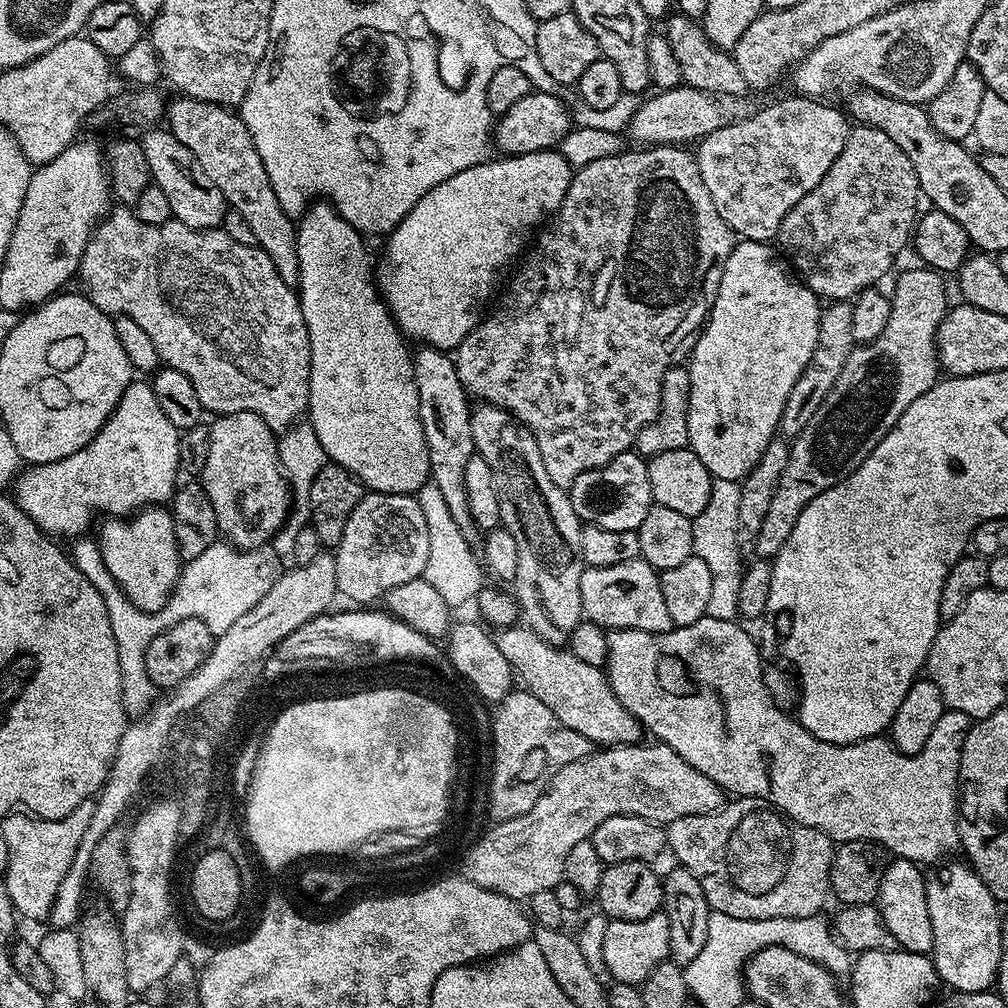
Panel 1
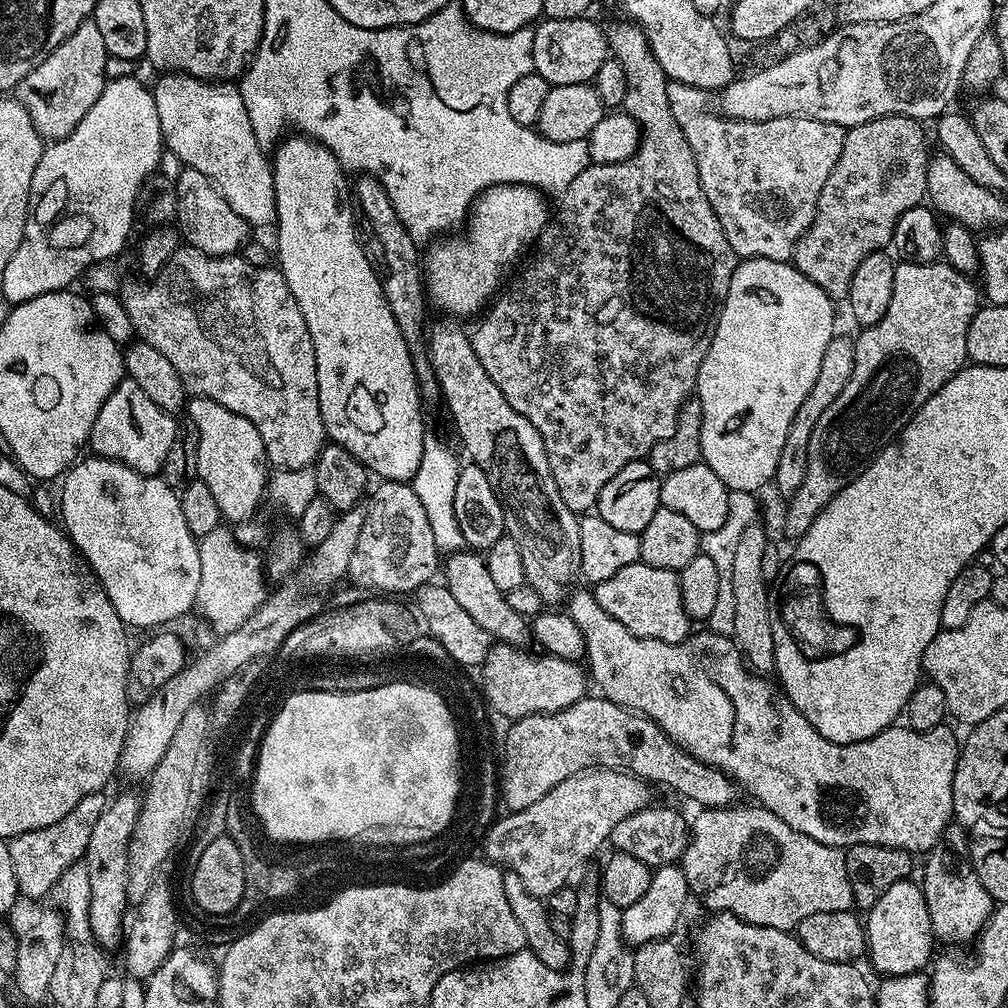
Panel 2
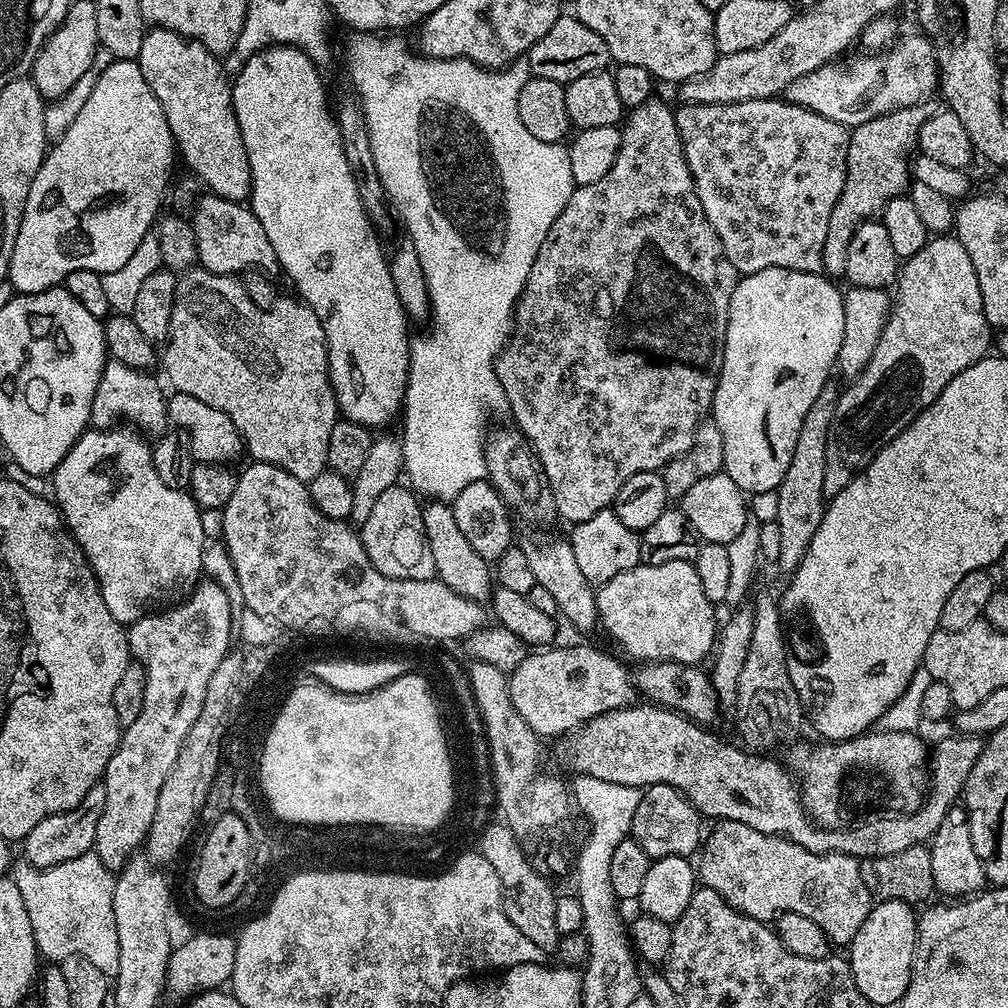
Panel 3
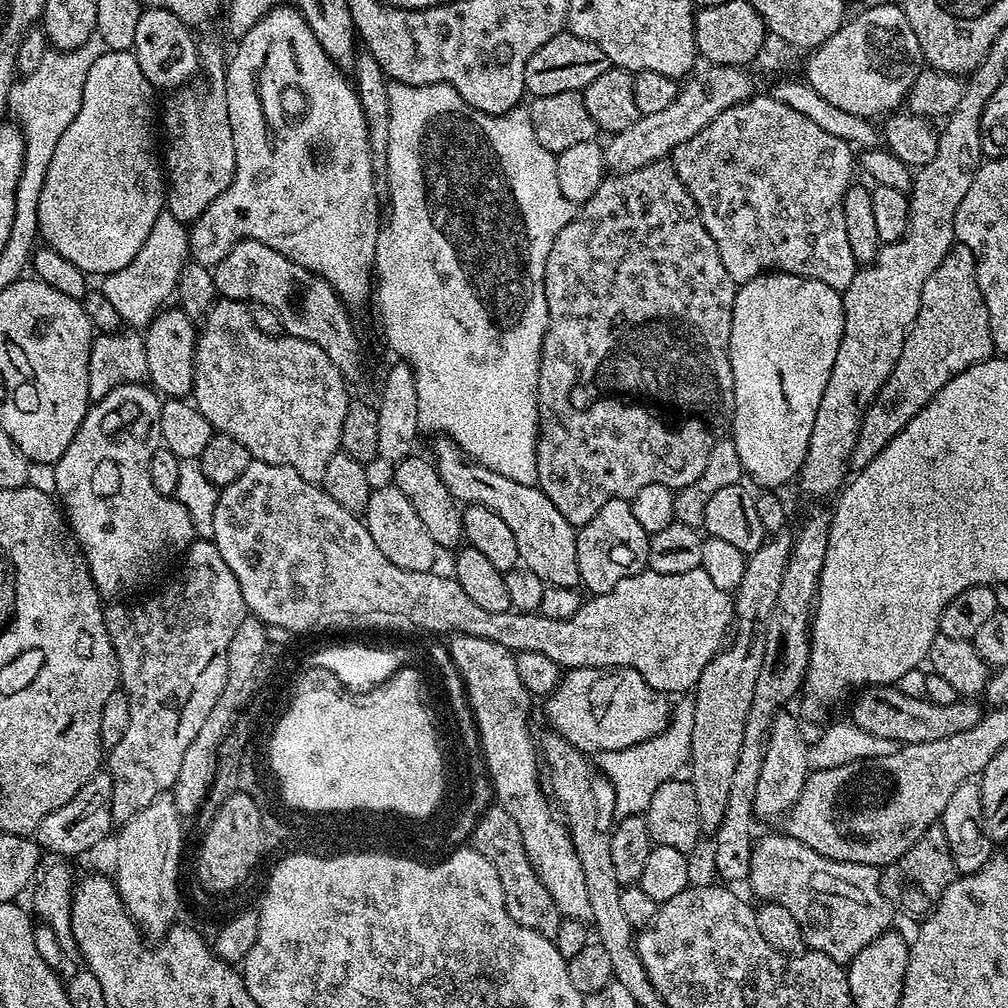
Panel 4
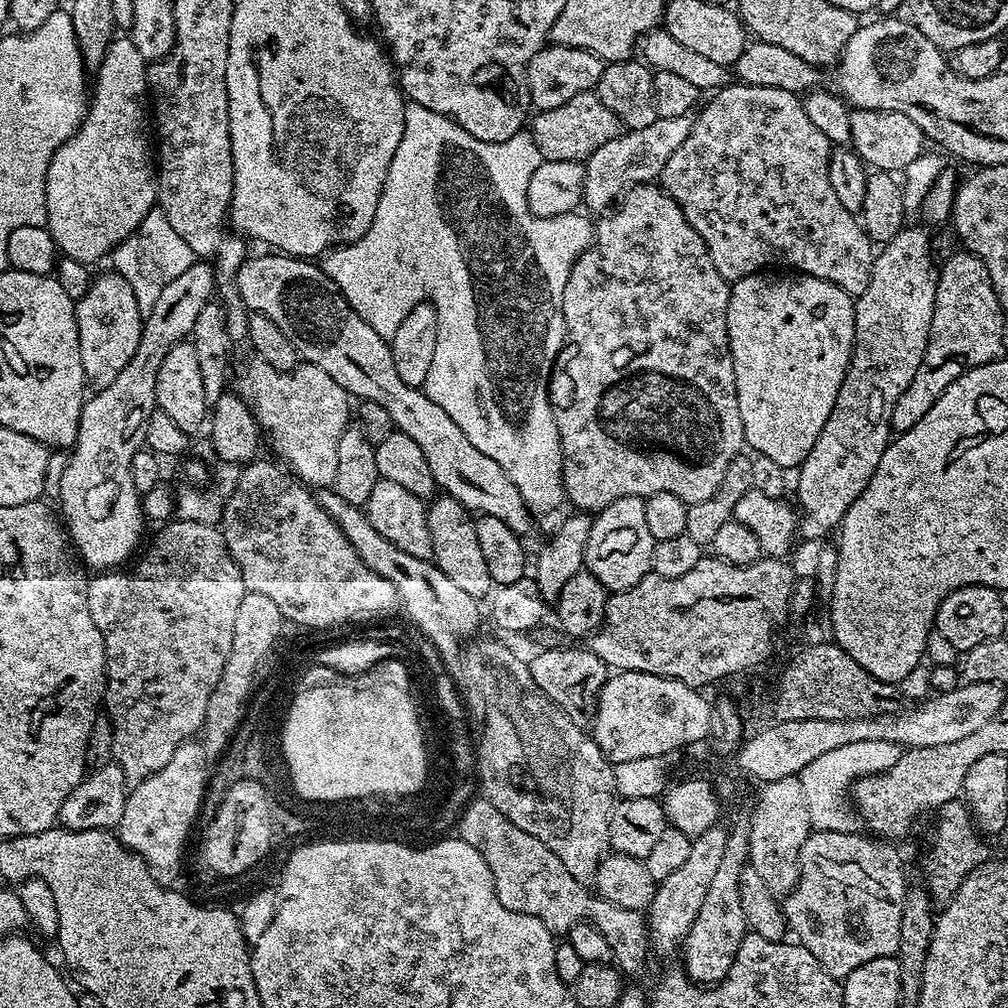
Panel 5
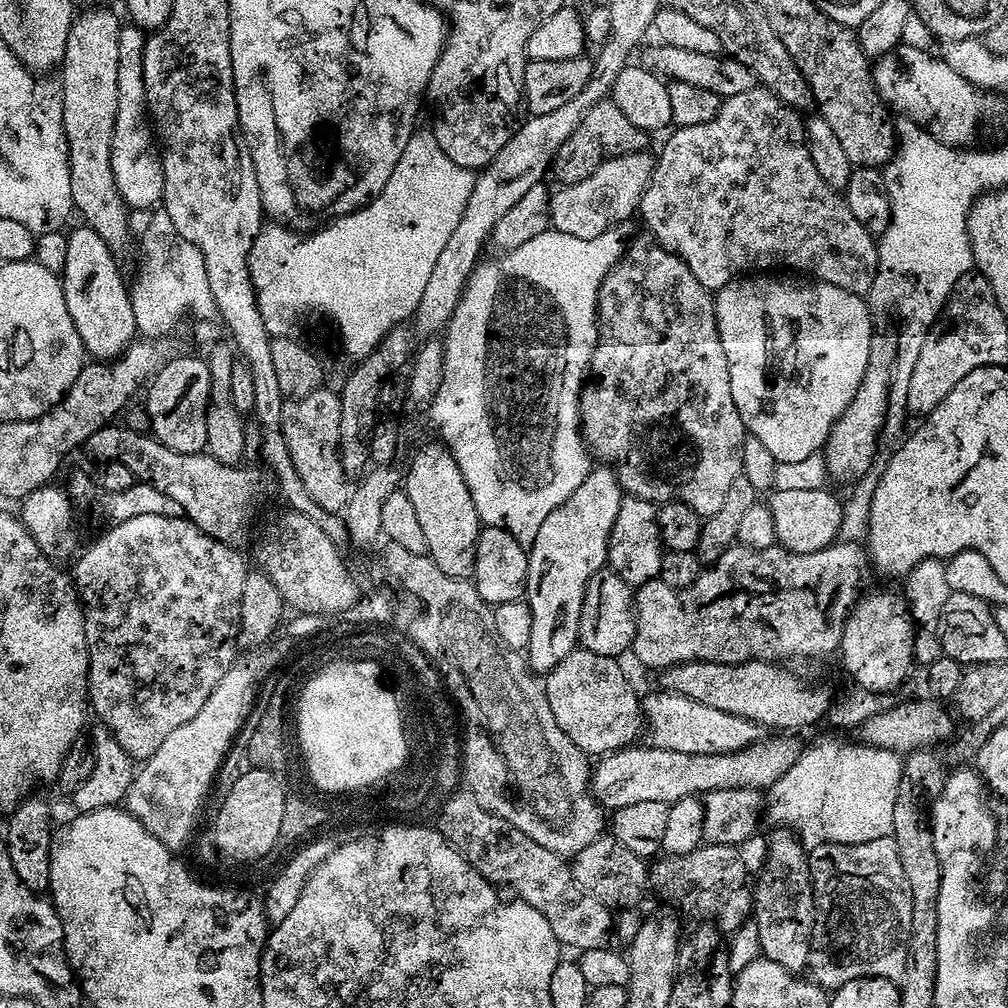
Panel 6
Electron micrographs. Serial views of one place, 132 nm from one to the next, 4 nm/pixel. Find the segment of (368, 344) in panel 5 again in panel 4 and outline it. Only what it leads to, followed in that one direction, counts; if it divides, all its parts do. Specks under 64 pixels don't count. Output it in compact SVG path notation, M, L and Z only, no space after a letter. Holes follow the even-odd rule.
M247 238L237 239L236 245L222 258L222 262L216 264L212 277L217 293L223 299L262 302L278 310L278 318L282 318L287 335L322 346L322 350L326 350L326 358L338 366L345 378L359 374L364 364L360 336L356 333L355 322L348 317L349 305L332 289L330 282L312 275L298 266L298 262L286 258L286 254ZM447 438L437 440L440 441L433 446L431 455L434 457L434 463L442 482L446 482L446 490L450 490L453 498L464 506L481 504L494 510L494 514L498 514L498 518L502 518L502 522L506 522L506 526L510 526L510 531L514 533L514 542L518 542L520 564L534 570L534 574L538 574L538 578L542 578L542 582L546 586L553 584L554 586L576 588L580 584L578 554L576 553L577 529L570 522L566 522L566 518L562 518L562 514L558 514L558 506L554 506L554 502L550 502L550 498L546 498L544 491L536 484L514 482L514 478L506 478L502 474L482 466L476 460L471 460L453 440Z

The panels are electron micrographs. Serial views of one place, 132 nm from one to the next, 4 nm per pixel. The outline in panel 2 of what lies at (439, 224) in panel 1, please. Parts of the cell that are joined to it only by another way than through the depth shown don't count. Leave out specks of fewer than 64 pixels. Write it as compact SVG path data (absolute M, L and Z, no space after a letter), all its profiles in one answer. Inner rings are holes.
M496 184L481 192L468 213L464 236L437 239L427 249L426 296L431 307L433 304L441 308L448 318L479 313L505 283L504 271L519 258L527 244L535 245L548 225L550 204L548 208L544 200L545 193L528 184Z

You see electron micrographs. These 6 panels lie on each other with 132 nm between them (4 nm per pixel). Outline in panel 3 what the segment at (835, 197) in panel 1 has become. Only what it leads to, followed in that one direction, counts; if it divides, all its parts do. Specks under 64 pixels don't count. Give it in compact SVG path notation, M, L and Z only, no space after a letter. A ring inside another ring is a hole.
M921 102L899 108L851 129L846 154L846 182L834 206L834 214L830 214L830 226L827 227L826 242L822 250L823 271L829 277L843 277L846 250L858 226L879 217L887 204L909 191L910 161L917 151L922 126L932 117L934 108L930 105L931 103Z

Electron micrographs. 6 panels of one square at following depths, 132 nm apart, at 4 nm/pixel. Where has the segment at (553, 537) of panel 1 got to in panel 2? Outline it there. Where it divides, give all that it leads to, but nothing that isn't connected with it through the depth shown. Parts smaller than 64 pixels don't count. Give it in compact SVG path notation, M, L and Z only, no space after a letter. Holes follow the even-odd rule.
M444 323L448 324L436 324L433 328L431 325L427 333L428 357L440 384L442 401L456 423L459 447L468 451L467 459L490 478L490 486L498 494L507 535L518 542L522 554L525 581L542 594L544 605L563 605L570 595L571 584L580 576L582 545L578 543L577 513L562 502L562 494L554 486L554 474L550 474L546 446L538 430L494 386L490 374L478 362L478 354L474 354L471 335L456 325L459 323Z

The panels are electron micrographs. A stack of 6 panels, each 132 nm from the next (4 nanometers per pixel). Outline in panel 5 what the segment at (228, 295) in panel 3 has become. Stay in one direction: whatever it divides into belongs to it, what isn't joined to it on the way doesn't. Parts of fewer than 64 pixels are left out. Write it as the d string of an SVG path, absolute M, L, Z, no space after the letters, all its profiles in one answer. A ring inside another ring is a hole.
M259 358L253 361L253 364L237 378L236 386L234 386L235 394L247 402L252 413L256 415L256 421L259 422L261 429L267 435L268 432L272 435L272 444L280 451L281 458L279 459L303 483L316 490L331 489L334 474L338 474L338 438L342 438L344 431L350 427L348 391L338 386L338 382L334 382L334 378L326 374L326 370L318 370L318 366L307 362L297 363L291 370L281 370Z

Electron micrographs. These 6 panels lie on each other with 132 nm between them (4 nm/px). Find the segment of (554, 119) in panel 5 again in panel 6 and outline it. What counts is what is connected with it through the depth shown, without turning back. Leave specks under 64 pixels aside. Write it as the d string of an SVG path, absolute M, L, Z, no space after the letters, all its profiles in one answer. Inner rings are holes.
M599 100L582 118L578 130L574 130L574 134L570 134L566 142L562 142L556 159L552 161L551 171L554 176L556 172L561 185L582 182L582 178L590 178L590 174L594 174L594 170L598 170L598 166L602 166L607 160L645 151L649 147L648 140L649 133L634 126L634 122L630 122L630 118L626 118L626 114L618 110L613 100Z

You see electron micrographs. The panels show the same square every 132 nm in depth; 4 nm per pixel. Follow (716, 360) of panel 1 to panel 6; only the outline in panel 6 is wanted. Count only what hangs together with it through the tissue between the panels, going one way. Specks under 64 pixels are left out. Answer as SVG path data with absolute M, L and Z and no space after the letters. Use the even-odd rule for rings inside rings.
M745 274L719 289L714 299L718 334L722 338L722 350L726 350L726 362L730 366L730 394L734 394L734 406L738 406L738 414L742 418L747 435L758 438L762 446L770 450L777 464L799 462L802 458L819 453L828 441L830 430L838 422L838 418L842 418L854 394L858 394L858 386L862 386L862 378L870 362L870 350L874 339L872 333L874 312L867 299L858 294L850 294L850 290L842 290L842 286L827 284L815 278L797 278L792 274Z

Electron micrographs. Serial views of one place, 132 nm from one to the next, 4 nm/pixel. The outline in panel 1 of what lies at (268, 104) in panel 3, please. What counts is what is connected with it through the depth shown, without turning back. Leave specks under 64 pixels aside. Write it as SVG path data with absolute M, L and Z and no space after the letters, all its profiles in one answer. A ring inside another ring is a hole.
M327 202L309 203L306 214L299 217L298 295L310 338L310 398L306 416L329 461L351 472L368 492L415 494L430 480L426 438L418 418L418 386L414 382L409 345L396 327L388 305L378 295L364 240Z

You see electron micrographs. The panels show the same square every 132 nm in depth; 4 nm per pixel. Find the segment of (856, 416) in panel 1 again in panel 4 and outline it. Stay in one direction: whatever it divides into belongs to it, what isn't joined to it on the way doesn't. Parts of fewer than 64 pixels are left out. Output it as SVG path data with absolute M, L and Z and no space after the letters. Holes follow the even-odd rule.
M957 243L922 286L918 318L904 339L902 354L898 354L898 362L890 378L864 409L854 442L851 467L859 470L874 462L877 454L904 429L906 422L927 406L952 376L989 359L993 352L986 302L976 281L974 254L970 254L966 245Z

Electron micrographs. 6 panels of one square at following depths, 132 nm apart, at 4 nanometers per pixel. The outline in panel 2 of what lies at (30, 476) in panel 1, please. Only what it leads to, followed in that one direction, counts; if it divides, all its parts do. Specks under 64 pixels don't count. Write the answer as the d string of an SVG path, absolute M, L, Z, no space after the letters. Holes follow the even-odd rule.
M132 379L120 381L102 402L102 410L98 410L98 418L94 418L90 448L97 456L108 460L117 460L147 476L157 475L166 462L166 453L174 442L174 430L177 421L168 412L163 412Z

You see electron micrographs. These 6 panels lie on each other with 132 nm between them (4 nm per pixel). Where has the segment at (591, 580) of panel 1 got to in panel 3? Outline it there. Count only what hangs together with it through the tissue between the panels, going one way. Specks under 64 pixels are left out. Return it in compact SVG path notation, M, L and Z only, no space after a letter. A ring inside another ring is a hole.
M691 560L662 562L661 564L639 563L635 568L614 574L610 582L596 588L596 614L599 627L608 631L608 636L624 648L625 657L633 656L636 662L659 662L672 660L675 664L699 665L707 661L718 639L717 609L706 598L698 570Z

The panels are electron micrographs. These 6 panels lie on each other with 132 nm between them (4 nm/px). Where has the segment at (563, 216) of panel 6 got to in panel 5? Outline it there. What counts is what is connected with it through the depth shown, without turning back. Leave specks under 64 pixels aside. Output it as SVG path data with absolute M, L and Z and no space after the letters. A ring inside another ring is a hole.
M691 115L658 118L650 122L650 126L621 131L619 136L606 142L606 146L598 146L598 150L594 150L594 154L584 164L583 207L588 207L589 213L607 213L629 188L635 188L638 184L651 184L663 177L670 154L674 154L674 150L678 150L678 146L686 142L686 134L690 134L692 121Z

